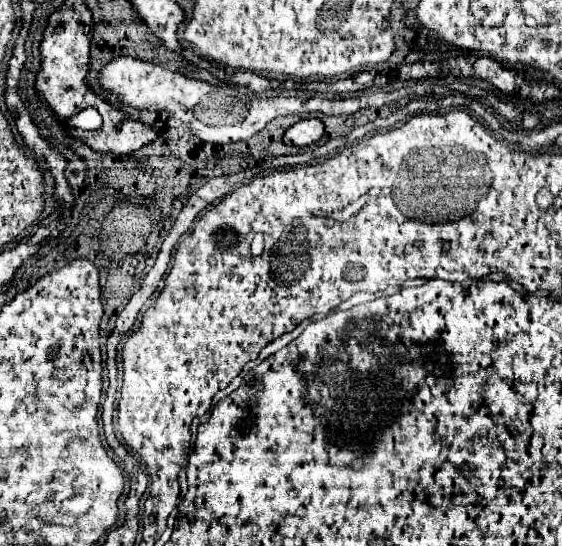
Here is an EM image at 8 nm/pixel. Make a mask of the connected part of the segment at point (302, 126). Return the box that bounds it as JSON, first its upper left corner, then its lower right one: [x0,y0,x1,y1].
[282,118,324,148]

